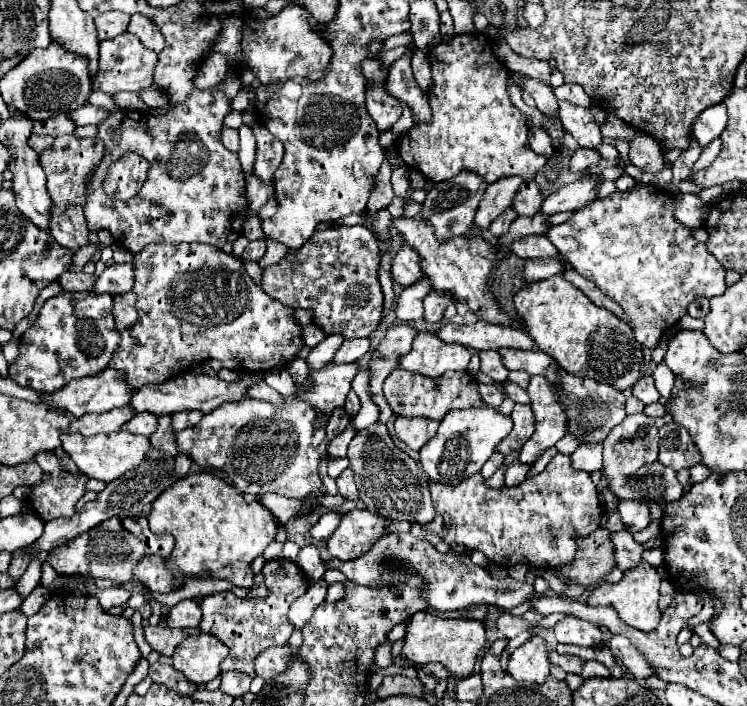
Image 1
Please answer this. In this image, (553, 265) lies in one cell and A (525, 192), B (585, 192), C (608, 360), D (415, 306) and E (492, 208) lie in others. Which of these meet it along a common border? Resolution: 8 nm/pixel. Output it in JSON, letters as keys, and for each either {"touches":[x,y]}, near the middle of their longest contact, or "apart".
{"A":"apart","B":"apart","C":{"touches":[545,278]},"D":"apart","E":"apart"}

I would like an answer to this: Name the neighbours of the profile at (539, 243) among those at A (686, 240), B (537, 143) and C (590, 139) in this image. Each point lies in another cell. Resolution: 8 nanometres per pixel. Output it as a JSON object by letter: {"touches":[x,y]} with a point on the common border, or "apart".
{"A":{"touches":[558,250]},"B":"apart","C":"apart"}

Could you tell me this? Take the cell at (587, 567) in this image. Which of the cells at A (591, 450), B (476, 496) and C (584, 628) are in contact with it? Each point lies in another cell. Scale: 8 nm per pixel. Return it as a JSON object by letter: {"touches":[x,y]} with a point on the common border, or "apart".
{"A":"apart","B":{"touches":[570,562]},"C":"apart"}

